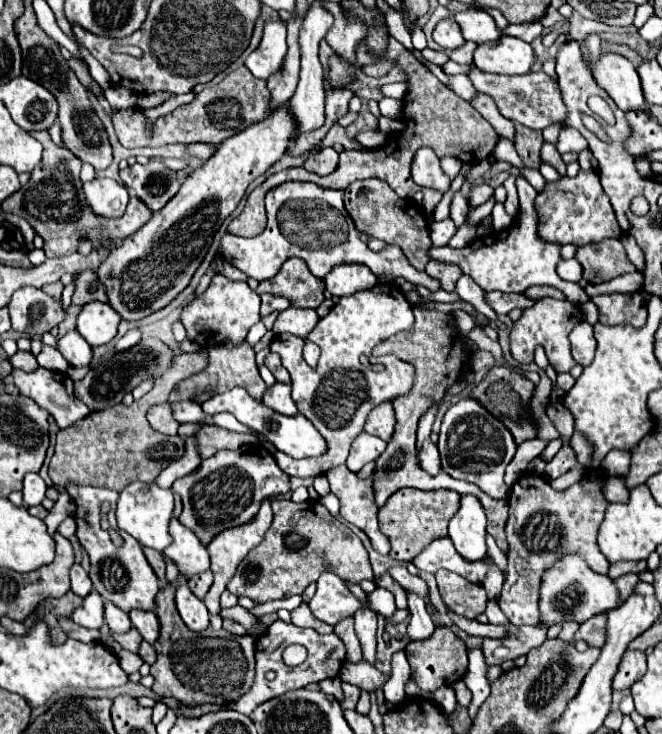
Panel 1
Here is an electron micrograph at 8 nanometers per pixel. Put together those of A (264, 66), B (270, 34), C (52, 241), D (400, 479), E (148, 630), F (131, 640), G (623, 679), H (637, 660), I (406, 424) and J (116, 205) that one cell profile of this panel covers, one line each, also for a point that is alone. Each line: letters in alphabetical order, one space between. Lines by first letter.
A B
C
D I
E
F
G H
J

